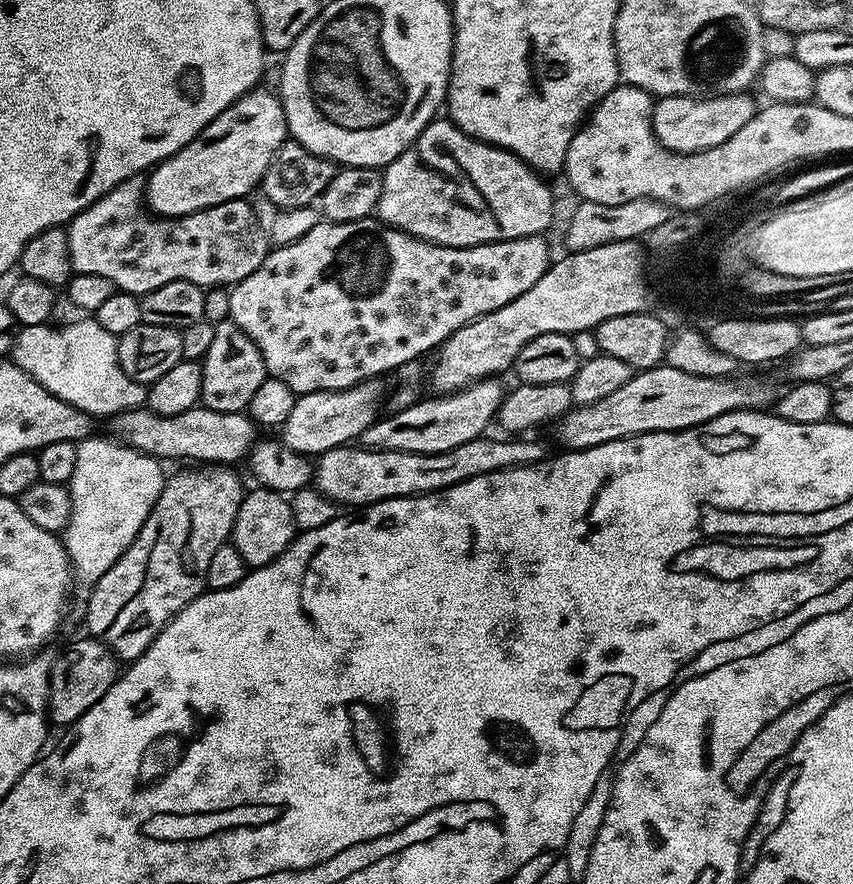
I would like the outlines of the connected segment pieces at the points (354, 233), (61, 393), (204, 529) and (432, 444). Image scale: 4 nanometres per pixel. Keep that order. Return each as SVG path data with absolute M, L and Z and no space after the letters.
M367 218L356 221L338 221L336 223L321 222L314 226L314 230L306 230L302 238L298 238L289 244L281 244L273 247L268 256L240 284L231 285L228 296L227 315L239 326L246 335L258 346L258 350L264 359L264 370L269 377L280 380L295 394L302 392L317 392L318 390L342 390L352 388L355 384L361 384L364 380L375 380L383 377L383 372L395 373L406 362L420 360L424 355L431 353L440 347L450 334L454 334L462 326L474 322L480 316L490 314L506 302L514 302L518 294L526 294L542 274L546 274L550 263L548 257L548 244L543 235L527 236L526 238L510 238L499 240L489 244L478 246L466 246L465 248L451 248L441 244L432 244L429 240L419 240L410 234L406 234L397 228L391 228L388 224L381 224L379 219Z
M76 318L64 328L50 324L21 327L10 353L13 363L50 394L88 415L110 418L147 403L147 387L134 382L118 363L117 337L102 330L94 318Z
M188 466L185 472L176 472L167 477L164 482L162 494L158 494L158 502L154 502L154 506L150 510L150 514L146 518L146 522L142 526L142 530L138 530L138 534L134 538L134 542L122 554L122 558L118 558L118 562L114 562L114 566L110 566L110 570L106 570L106 574L102 574L99 580L91 585L92 597L88 600L88 628L95 639L102 641L111 648L112 653L116 655L117 661L131 662L137 660L139 656L150 646L150 642L154 642L154 638L165 626L172 621L172 617L187 606L189 602L196 599L206 588L206 570L210 567L210 557L214 555L214 550L218 550L218 546L229 543L232 535L232 527L234 526L234 518L238 514L238 506L244 501L246 491L245 485L240 485L240 480L235 476L233 469L228 466Z
M496 378L475 380L457 392L432 394L422 398L414 406L401 412L393 412L378 418L358 438L365 448L390 450L391 452L413 452L414 454L438 454L462 446L462 442L477 440L489 431L488 423L497 419L500 404L506 395L506 388Z

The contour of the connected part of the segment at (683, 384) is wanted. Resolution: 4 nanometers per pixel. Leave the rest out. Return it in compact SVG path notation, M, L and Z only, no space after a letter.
M667 366L645 368L637 371L626 382L626 386L614 390L614 394L602 398L593 404L573 406L567 413L555 421L556 440L564 450L593 448L606 442L621 440L627 436L637 436L647 432L680 432L683 428L693 428L699 424L710 422L722 414L742 412L745 410L764 410L775 405L778 388L760 376L750 376L746 380L737 378L702 378L694 374L682 374L682 370L674 370Z

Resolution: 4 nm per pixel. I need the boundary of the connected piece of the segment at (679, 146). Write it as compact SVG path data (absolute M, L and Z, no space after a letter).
M748 92L729 96L693 94L690 96L662 96L652 106L652 129L663 148L672 152L701 152L734 138L758 110Z

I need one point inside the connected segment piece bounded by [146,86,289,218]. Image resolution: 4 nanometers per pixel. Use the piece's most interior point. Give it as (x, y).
(230, 156)

